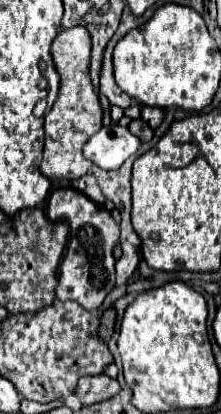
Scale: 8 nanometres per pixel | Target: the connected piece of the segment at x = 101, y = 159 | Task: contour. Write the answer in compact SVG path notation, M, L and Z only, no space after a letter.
M109 125L95 133L83 147L83 155L101 169L119 169L139 149L141 141L127 127Z

